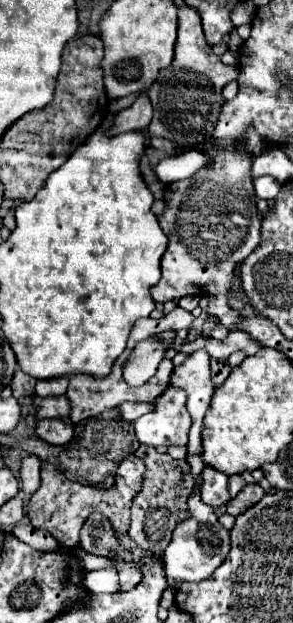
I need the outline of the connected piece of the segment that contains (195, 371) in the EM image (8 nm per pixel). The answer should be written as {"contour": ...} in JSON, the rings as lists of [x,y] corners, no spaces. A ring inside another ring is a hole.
{"contour":[[[194,351],[188,359],[174,367],[170,377],[172,387],[182,387],[188,395],[188,411],[192,415],[192,429],[188,441],[188,455],[200,453],[200,433],[202,419],[208,409],[208,401],[214,393],[214,385],[210,381],[210,355],[206,351]]]}

